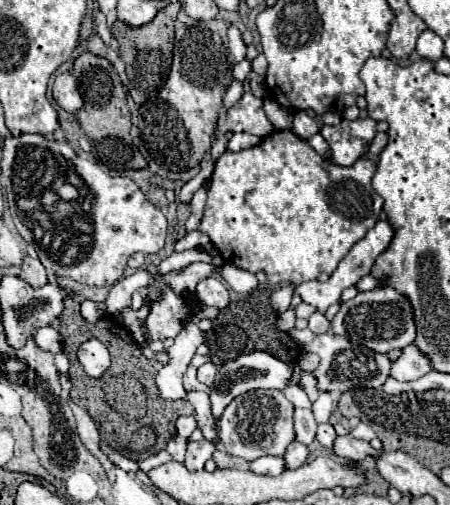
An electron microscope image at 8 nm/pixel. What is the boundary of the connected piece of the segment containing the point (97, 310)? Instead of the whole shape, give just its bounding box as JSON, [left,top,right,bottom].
[81,300,107,322]

